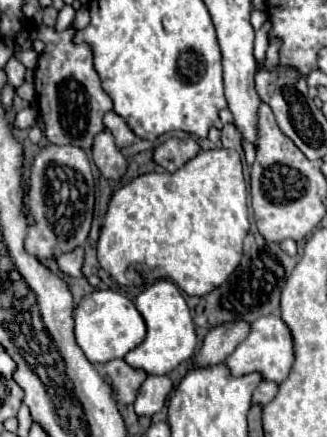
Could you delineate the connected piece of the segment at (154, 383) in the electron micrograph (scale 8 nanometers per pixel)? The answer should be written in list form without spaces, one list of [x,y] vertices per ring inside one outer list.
[[[147,376],[147,380],[143,382],[137,400],[135,400],[135,412],[137,416],[153,416],[157,414],[163,406],[165,400],[171,392],[173,384],[169,380],[169,376]]]

